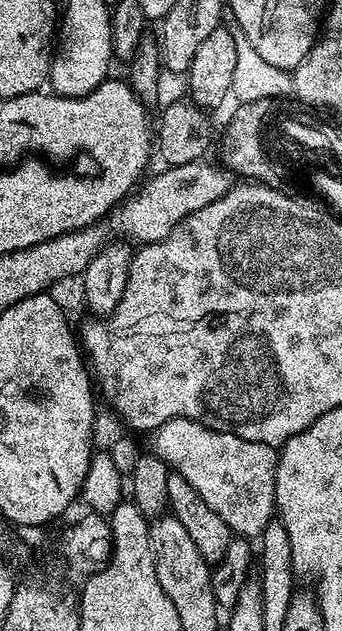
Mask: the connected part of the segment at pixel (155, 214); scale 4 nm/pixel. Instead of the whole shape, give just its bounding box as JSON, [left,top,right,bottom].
[109,160,232,244]

